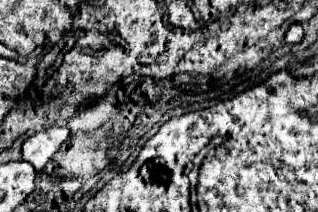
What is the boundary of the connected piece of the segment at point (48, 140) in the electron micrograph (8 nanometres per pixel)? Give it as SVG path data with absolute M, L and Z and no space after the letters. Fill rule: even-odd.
M50 126L44 132L28 136L22 144L22 158L30 162L36 168L36 172L42 172L46 162L54 156L54 152L58 152L68 134L70 134L68 128Z

